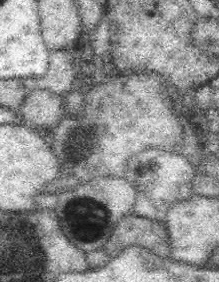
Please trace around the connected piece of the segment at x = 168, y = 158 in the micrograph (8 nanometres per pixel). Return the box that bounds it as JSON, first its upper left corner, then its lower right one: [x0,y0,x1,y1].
[123,148,200,222]

